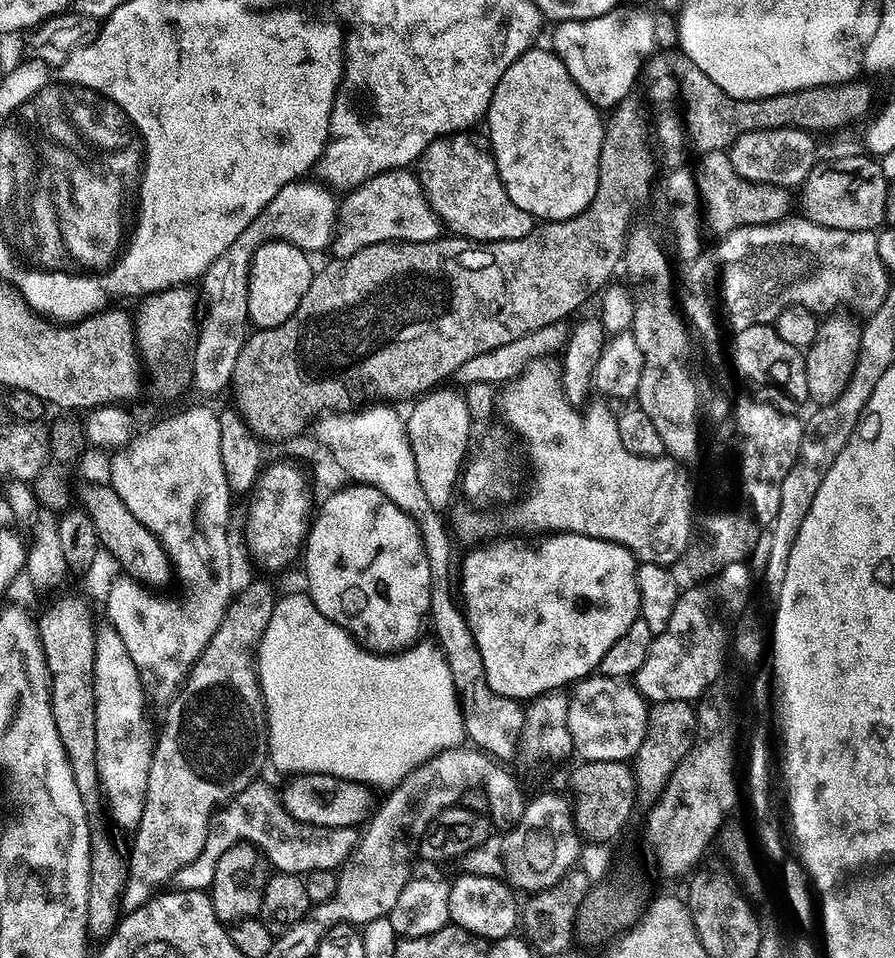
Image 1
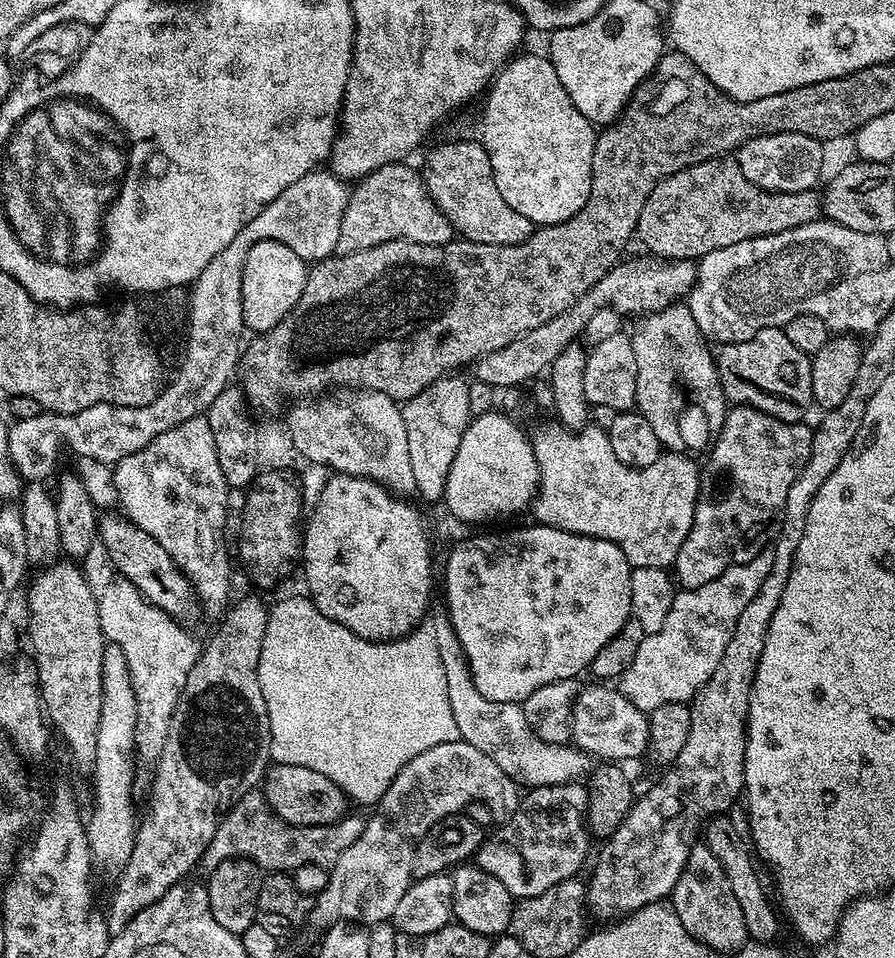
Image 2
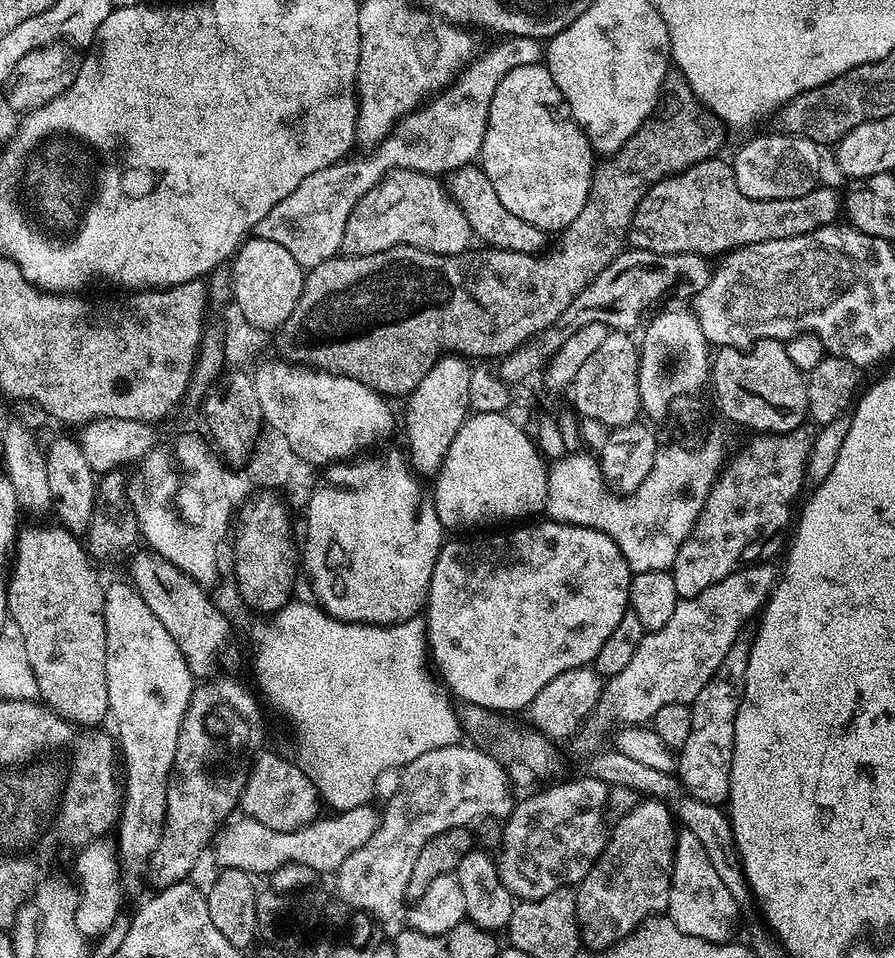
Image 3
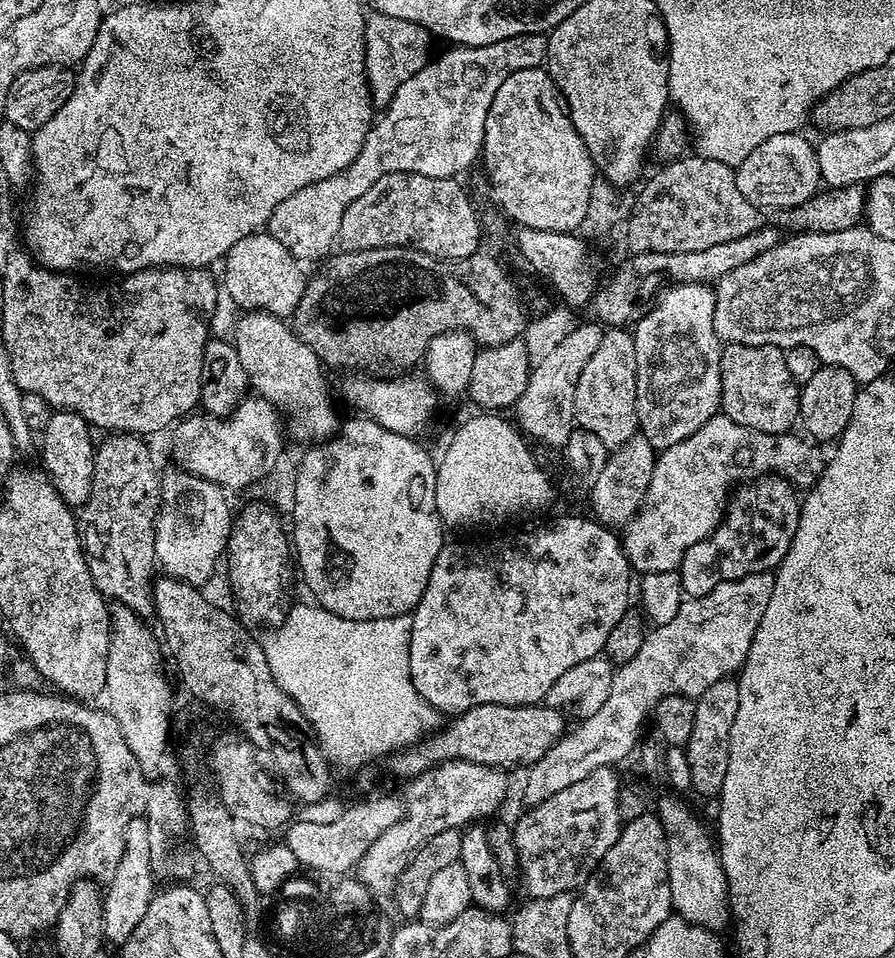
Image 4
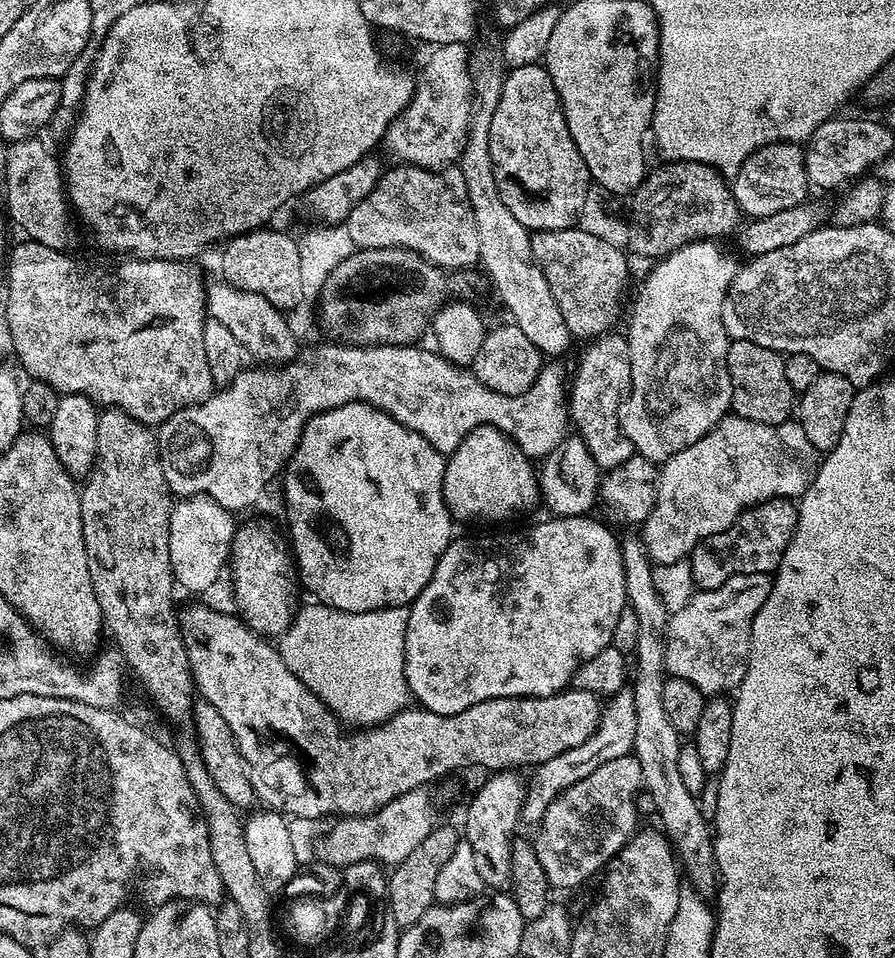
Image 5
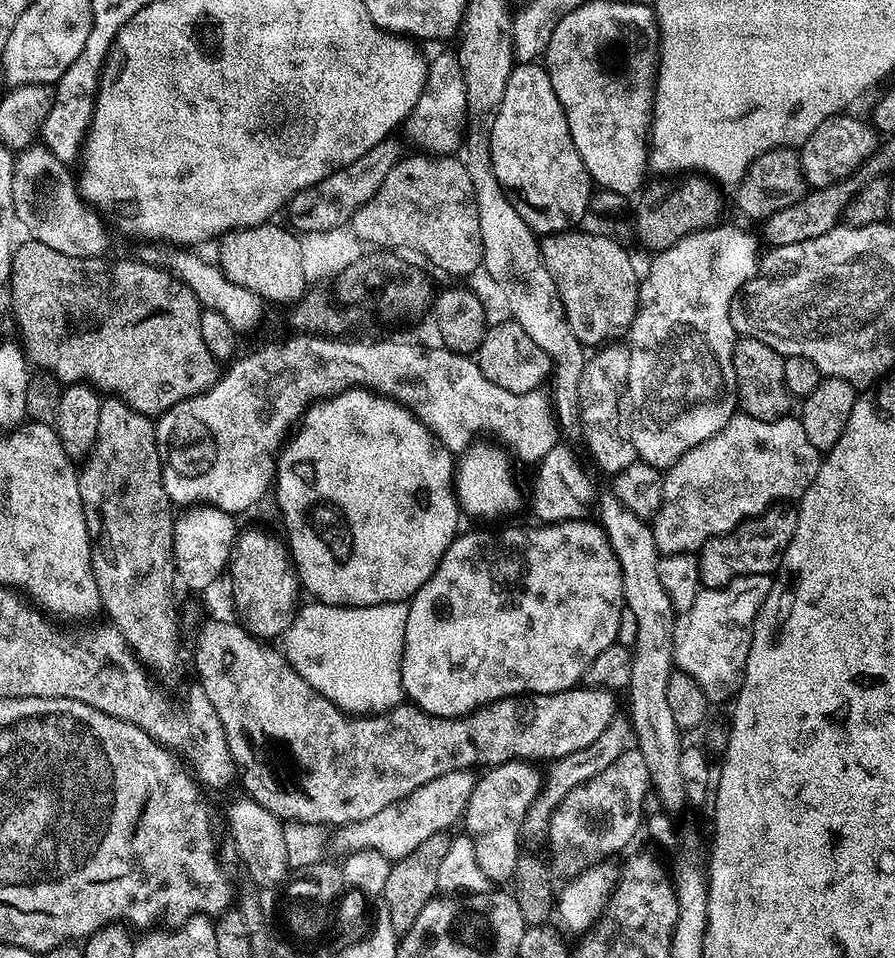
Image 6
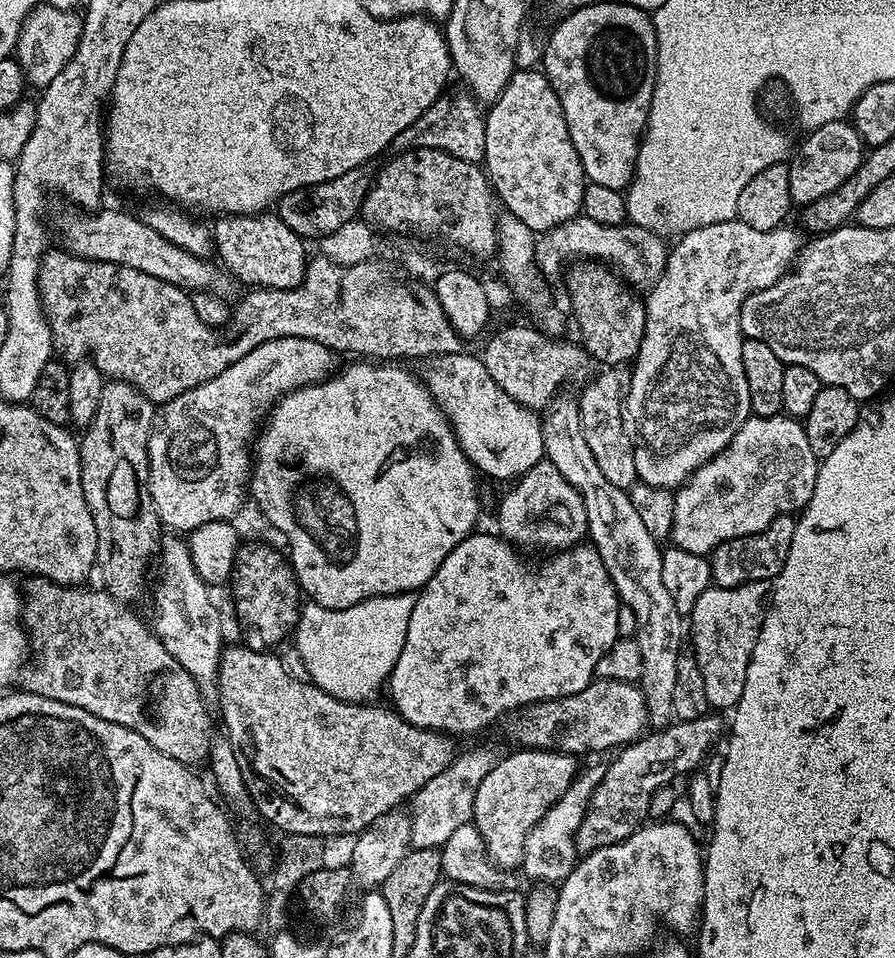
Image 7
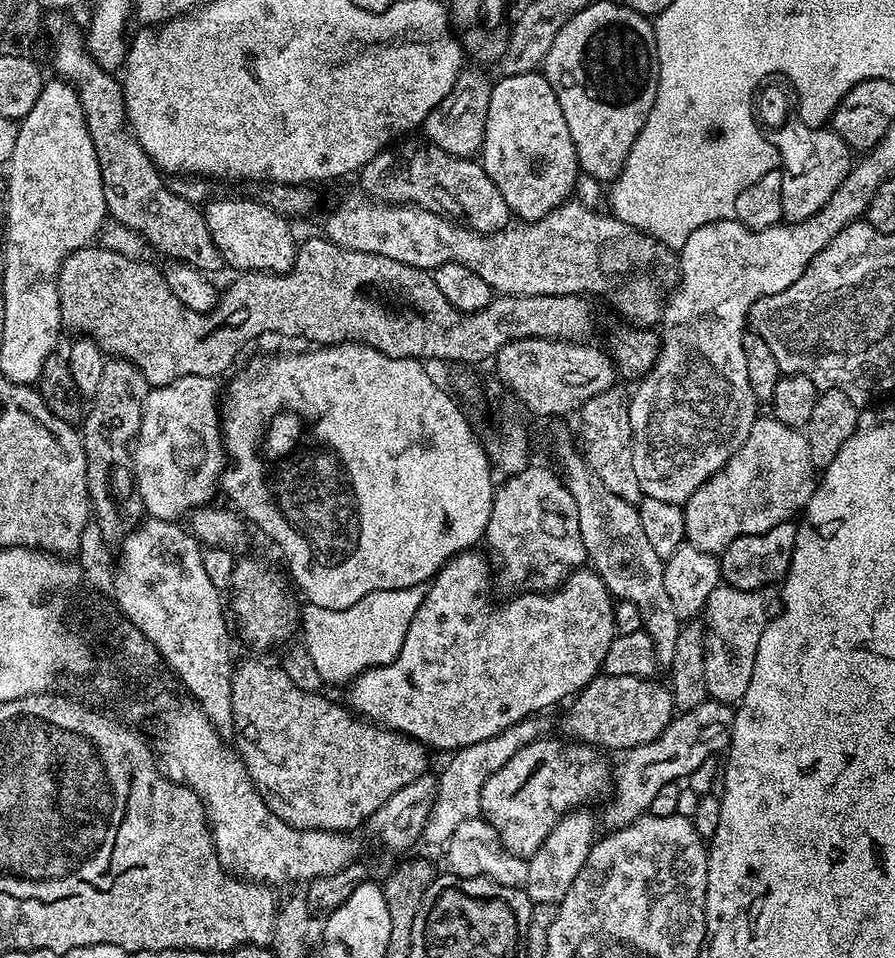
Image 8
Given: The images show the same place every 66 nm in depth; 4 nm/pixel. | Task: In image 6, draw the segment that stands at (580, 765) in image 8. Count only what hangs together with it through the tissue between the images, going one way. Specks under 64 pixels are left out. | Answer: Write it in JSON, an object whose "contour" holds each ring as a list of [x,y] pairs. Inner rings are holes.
{"contour":[[[511,760],[505,764],[489,767],[485,776],[481,775],[474,786],[474,794],[470,794],[470,802],[464,811],[462,821],[467,835],[474,842],[475,853],[478,854],[478,866],[482,866],[486,876],[494,882],[511,881],[515,874],[516,863],[519,862],[522,849],[520,831],[524,825],[526,814],[535,803],[542,789],[542,772],[535,763],[526,760]]]}

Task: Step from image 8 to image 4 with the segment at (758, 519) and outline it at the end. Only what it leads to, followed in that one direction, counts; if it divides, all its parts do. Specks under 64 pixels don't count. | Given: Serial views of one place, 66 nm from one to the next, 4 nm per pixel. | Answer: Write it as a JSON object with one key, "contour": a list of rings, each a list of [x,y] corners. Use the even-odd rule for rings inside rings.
{"contour":[[[717,414],[688,440],[663,449],[656,458],[644,507],[622,528],[629,565],[640,574],[677,571],[686,550],[720,525],[734,489],[749,480],[775,474],[791,480],[797,489],[811,488],[824,473],[825,457],[816,453],[815,443],[792,435],[791,431],[763,432],[738,426],[730,417]]]}

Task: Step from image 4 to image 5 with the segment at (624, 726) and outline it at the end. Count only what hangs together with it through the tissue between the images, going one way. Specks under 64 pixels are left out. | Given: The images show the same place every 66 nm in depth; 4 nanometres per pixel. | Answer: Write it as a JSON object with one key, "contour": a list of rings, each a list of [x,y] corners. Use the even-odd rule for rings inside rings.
{"contour":[[[767,572],[731,576],[714,590],[697,591],[682,610],[671,613],[664,638],[667,675],[694,682],[708,698],[739,688],[748,669],[754,618],[762,610],[772,582],[773,577]],[[621,690],[607,701],[600,713],[600,721],[594,734],[590,734],[590,738],[586,738],[586,742],[582,742],[582,746],[574,746],[574,750],[566,750],[566,754],[558,754],[558,758],[550,758],[550,762],[535,765],[533,772],[536,773],[533,774],[532,780],[530,776],[526,784],[519,823],[539,826],[550,802],[554,802],[554,798],[558,798],[558,794],[562,794],[570,786],[574,786],[574,782],[582,782],[582,778],[594,774],[594,770],[598,770],[598,766],[602,766],[602,762],[610,762],[614,758],[629,755],[633,751],[635,725],[636,711],[632,692]]]}

